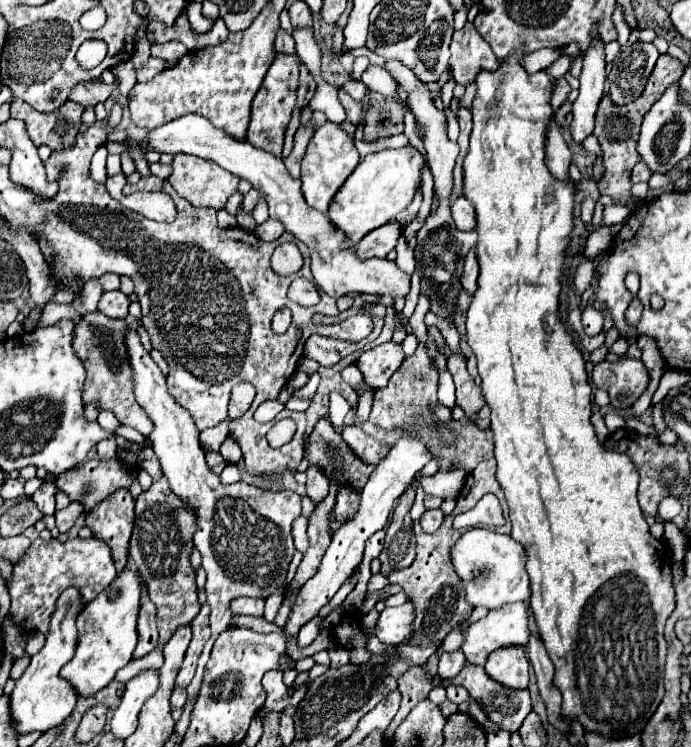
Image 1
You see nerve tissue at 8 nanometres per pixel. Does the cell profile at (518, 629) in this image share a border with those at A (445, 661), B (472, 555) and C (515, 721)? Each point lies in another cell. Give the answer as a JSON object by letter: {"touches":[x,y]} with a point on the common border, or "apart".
{"A":{"touches":[463,654]},"B":{"touches":[509,603]},"C":{"touches":[474,664]}}

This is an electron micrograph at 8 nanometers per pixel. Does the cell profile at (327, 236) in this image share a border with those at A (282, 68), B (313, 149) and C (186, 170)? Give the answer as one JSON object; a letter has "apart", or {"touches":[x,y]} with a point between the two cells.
{"A":{"touches":[262,148]},"B":{"touches":[306,202]},"C":{"touches":[210,161]}}

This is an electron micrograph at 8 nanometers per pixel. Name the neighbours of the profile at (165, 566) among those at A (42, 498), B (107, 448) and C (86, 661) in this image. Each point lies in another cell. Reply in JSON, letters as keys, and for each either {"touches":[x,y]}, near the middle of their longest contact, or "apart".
{"A":"apart","B":"apart","C":{"touches":[139,575]}}

